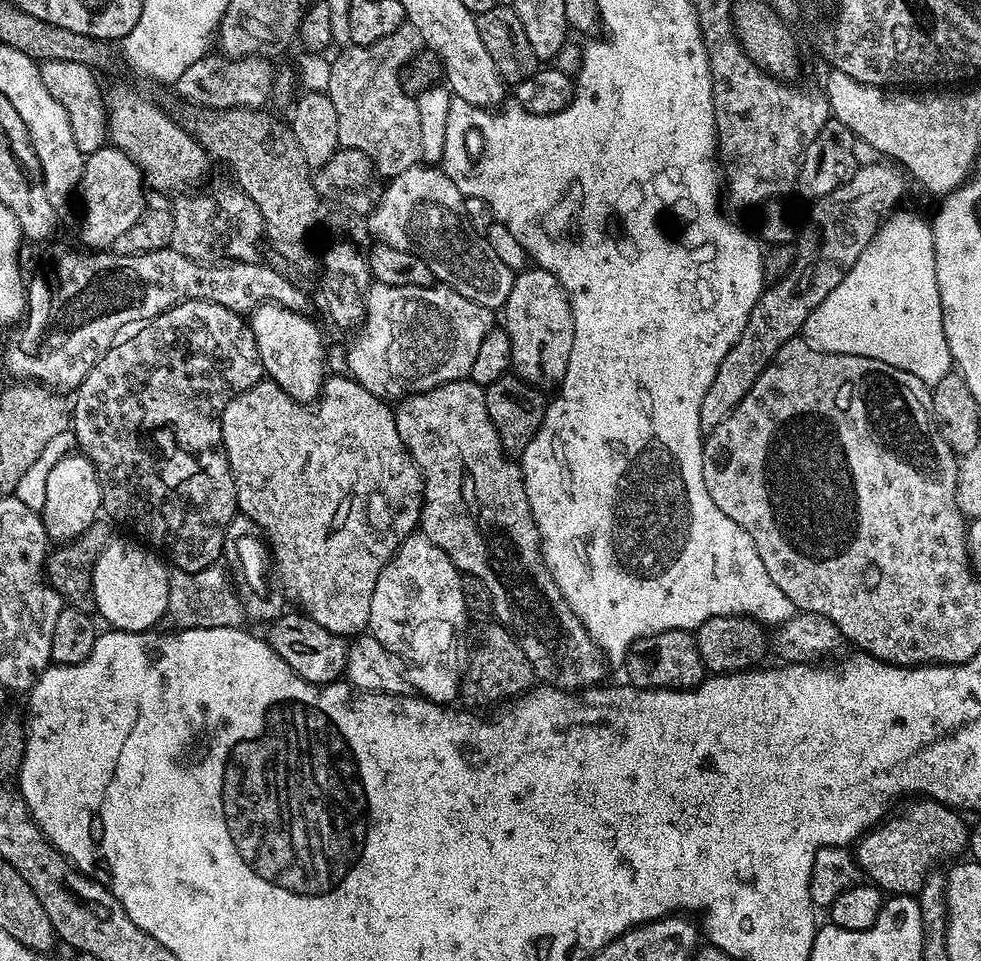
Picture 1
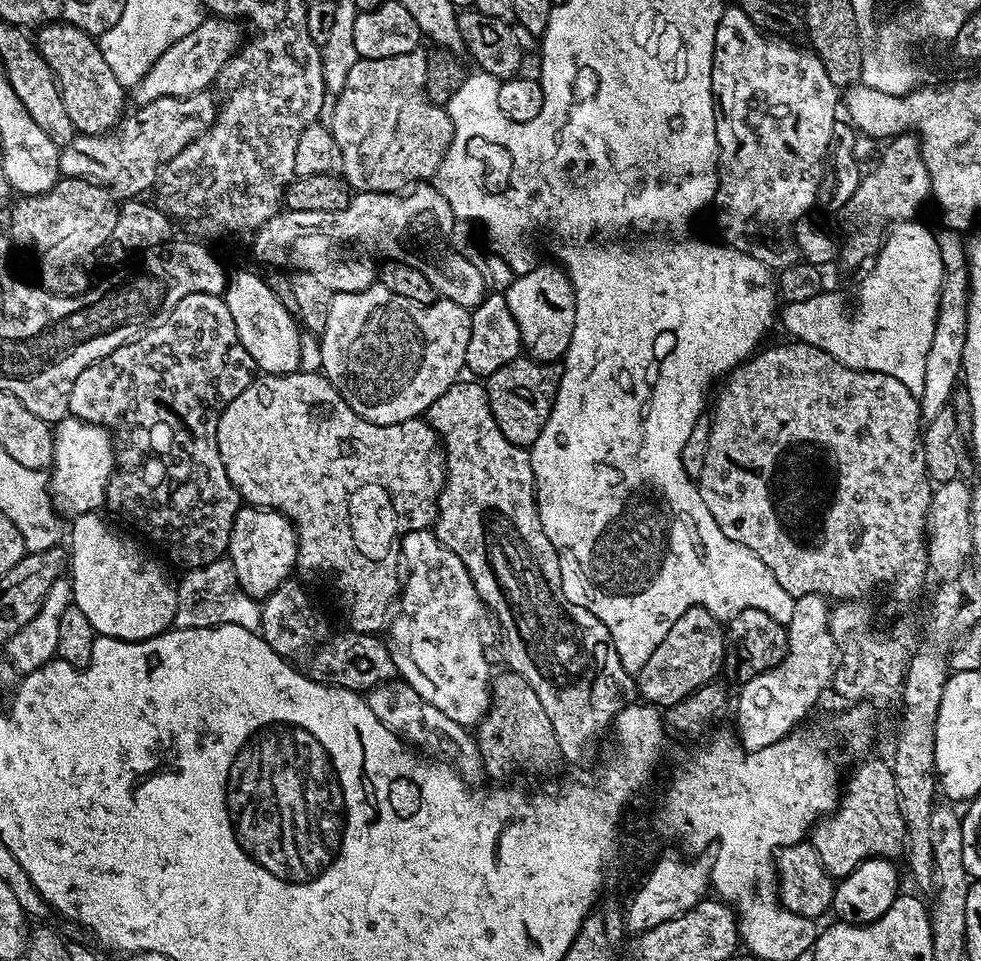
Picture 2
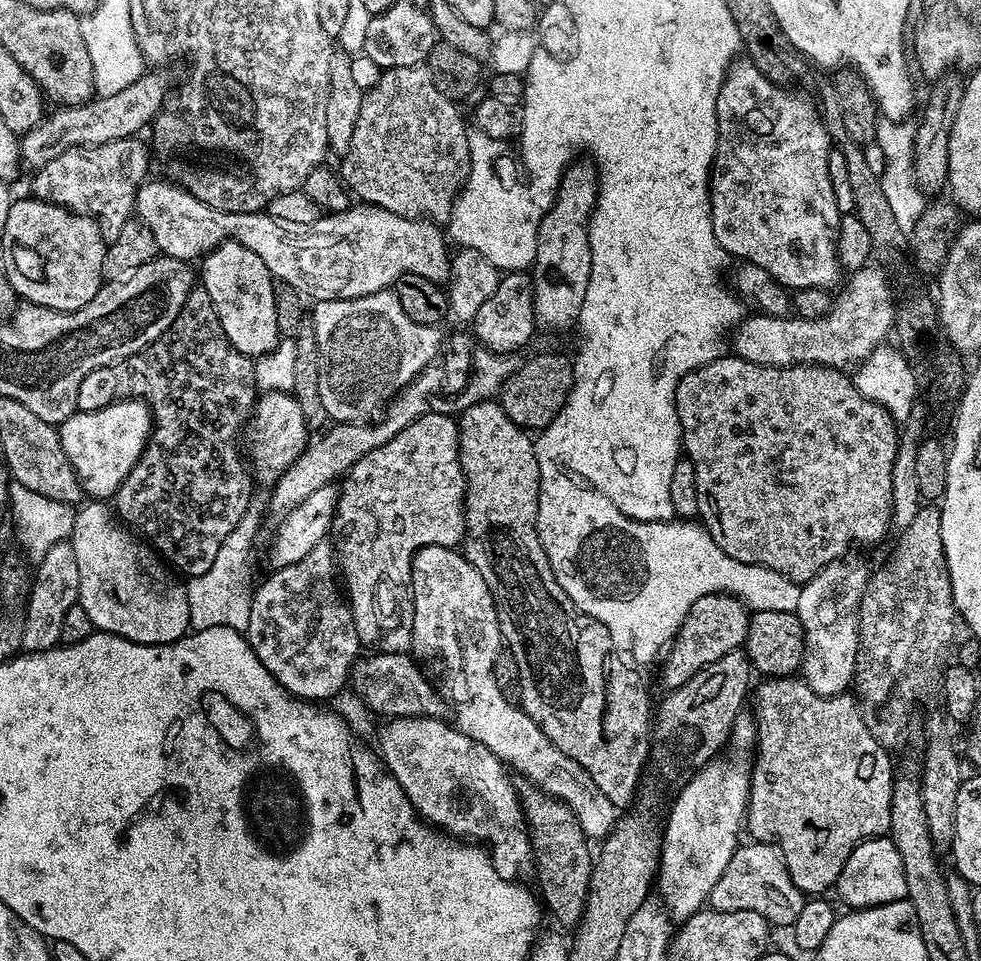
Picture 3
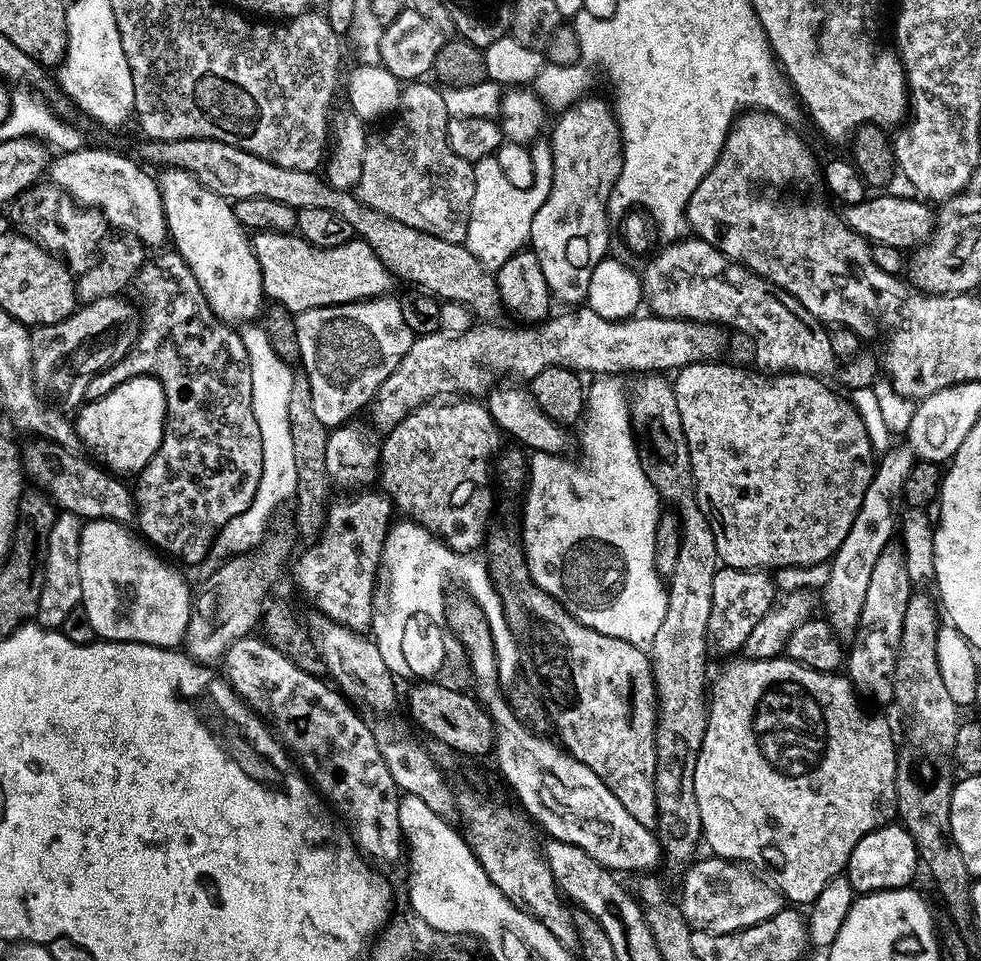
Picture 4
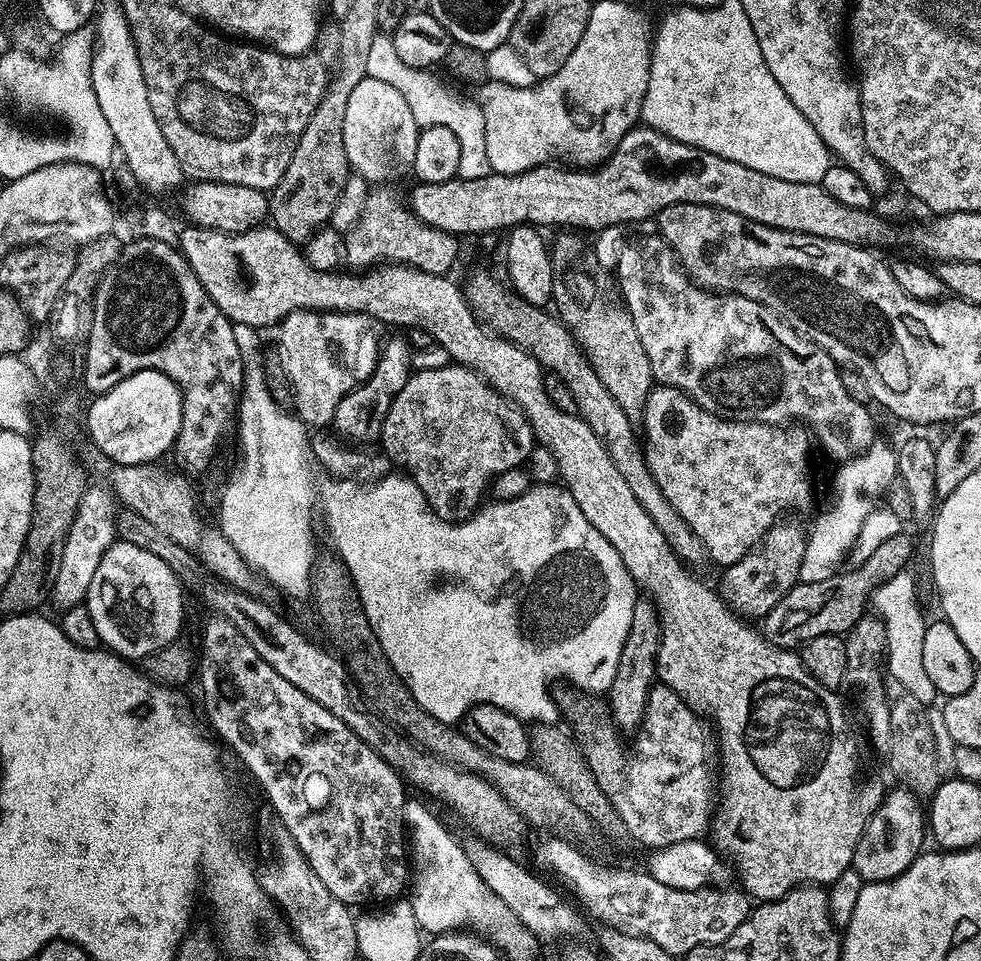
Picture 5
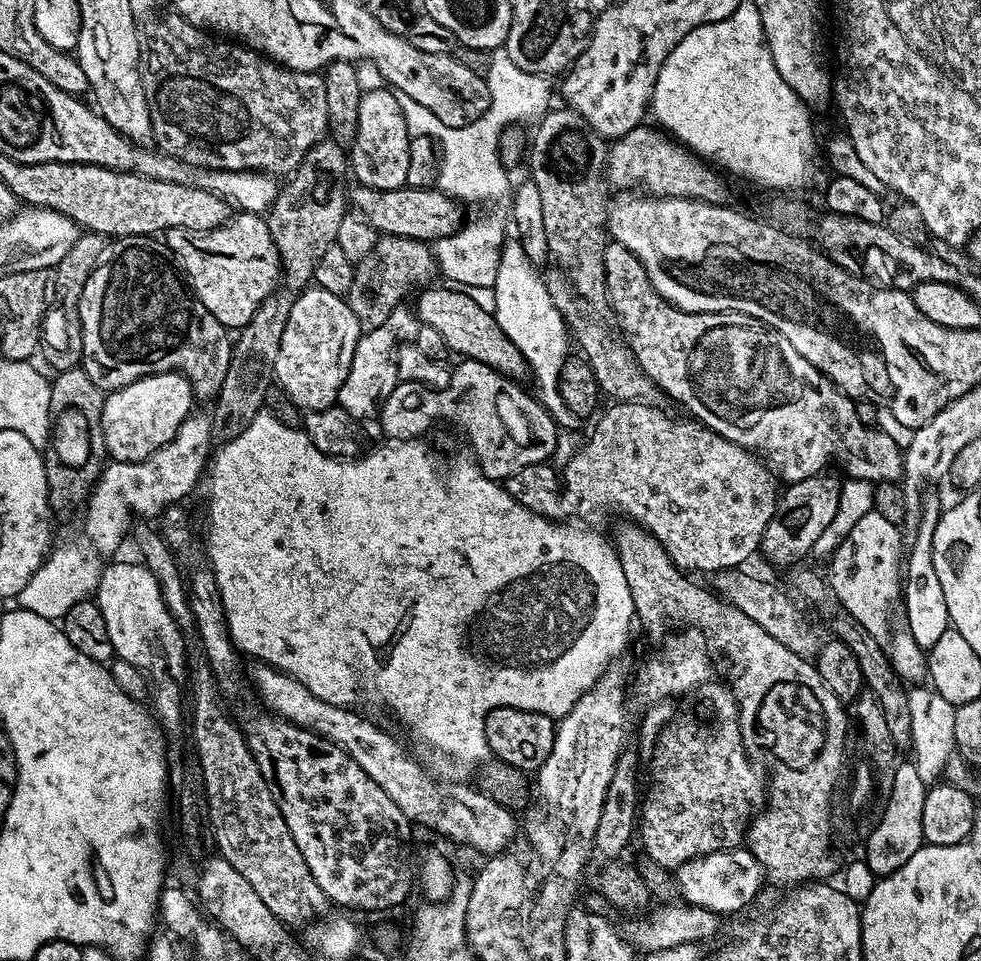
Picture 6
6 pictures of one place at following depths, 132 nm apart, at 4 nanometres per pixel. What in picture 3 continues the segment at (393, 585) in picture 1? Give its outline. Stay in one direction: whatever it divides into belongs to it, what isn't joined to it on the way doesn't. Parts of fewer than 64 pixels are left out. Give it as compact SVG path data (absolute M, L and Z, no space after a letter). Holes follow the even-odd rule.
M427 544L412 560L414 634L412 652L421 661L440 660L448 675L447 699L455 727L474 742L486 746L505 766L521 772L523 779L540 791L567 804L575 812L585 836L604 838L615 828L618 809L586 774L548 735L528 717L523 707L503 696L494 678L496 659L502 655L500 623L496 603L486 586L486 578L467 556L456 548Z

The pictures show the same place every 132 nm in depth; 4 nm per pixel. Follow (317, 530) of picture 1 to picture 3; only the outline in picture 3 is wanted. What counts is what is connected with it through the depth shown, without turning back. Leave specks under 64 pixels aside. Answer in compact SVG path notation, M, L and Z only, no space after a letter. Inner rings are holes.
M268 390L257 399L256 407L246 425L248 456L255 475L275 482L293 464L310 443L310 425L302 414L295 396L288 390ZM437 412L419 416L386 446L363 456L347 473L334 532L340 535L338 564L343 579L348 579L346 596L365 649L412 652L412 560L416 551L427 544L456 548L463 541L465 497L460 429L453 417ZM252 459L252 460L251 460ZM256 467L256 468L255 468ZM260 475L260 476L259 476Z

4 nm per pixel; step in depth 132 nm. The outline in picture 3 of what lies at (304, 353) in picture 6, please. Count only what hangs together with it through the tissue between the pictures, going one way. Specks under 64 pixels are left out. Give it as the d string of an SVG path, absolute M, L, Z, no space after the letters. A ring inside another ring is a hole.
M385 290L383 292L375 292L369 296L354 298L353 300L329 300L324 298L317 304L320 305L318 305L313 312L311 309L310 312L310 327L314 330L316 341L318 342L318 354L320 355L320 397L322 398L322 406L324 407L324 415L329 421L371 421L377 414L383 413L384 409L388 407L388 403L390 403L415 376L419 376L424 368L427 368L429 364L433 363L442 351L442 339L440 340L441 329L431 324L419 324L418 322L414 322L414 318L410 318L410 314L406 314L406 310L402 310L395 291Z

